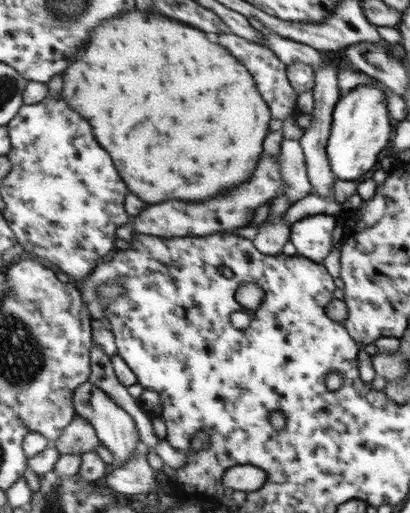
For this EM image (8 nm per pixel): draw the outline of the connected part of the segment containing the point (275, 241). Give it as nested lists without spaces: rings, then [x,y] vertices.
[[[286,214],[273,221],[266,220],[256,228],[256,235],[252,244],[256,250],[262,251],[266,256],[280,256],[284,252],[286,243],[291,240],[291,224]]]

